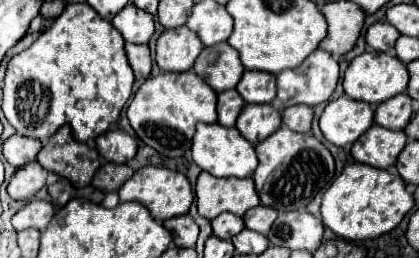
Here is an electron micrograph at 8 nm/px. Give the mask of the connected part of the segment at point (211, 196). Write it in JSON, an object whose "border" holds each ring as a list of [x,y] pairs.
{"border":[[[202,171],[196,183],[196,207],[202,217],[212,221],[224,211],[244,215],[248,209],[260,205],[252,177],[218,179]]]}

